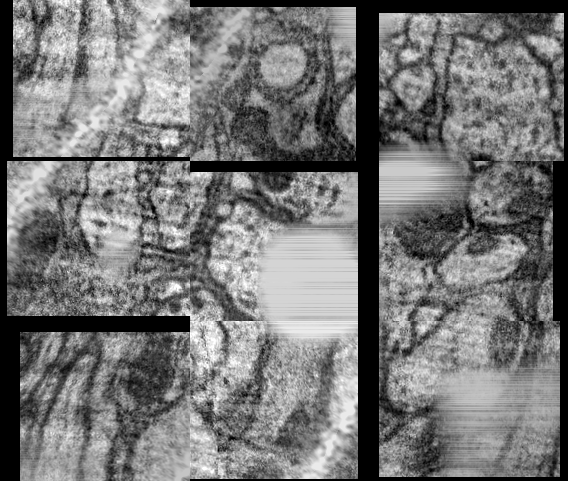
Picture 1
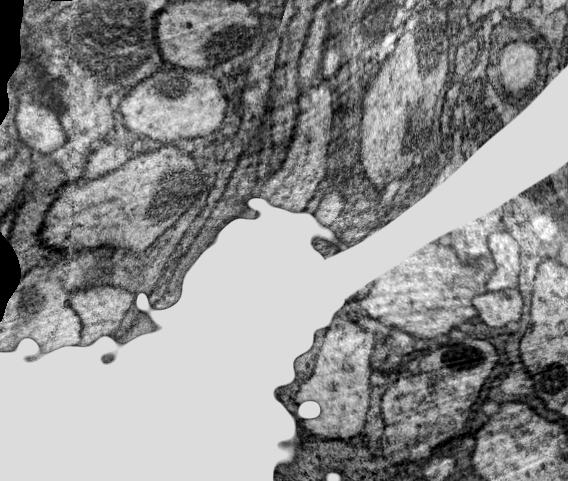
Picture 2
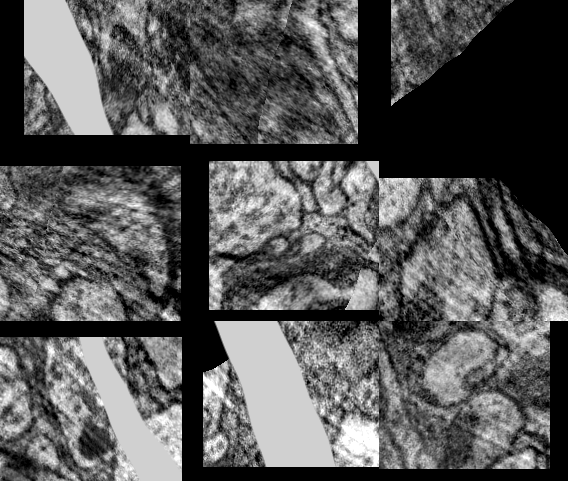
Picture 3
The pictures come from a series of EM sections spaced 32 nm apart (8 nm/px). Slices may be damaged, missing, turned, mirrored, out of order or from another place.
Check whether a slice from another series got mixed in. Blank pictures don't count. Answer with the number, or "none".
none

